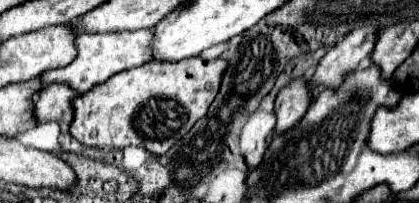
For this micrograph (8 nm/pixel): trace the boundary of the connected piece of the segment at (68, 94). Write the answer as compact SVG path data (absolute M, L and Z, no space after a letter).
M53 83L51 87L45 87L39 95L39 101L35 103L35 117L37 121L65 121L71 123L73 119L73 105L71 101L79 93L67 85Z

